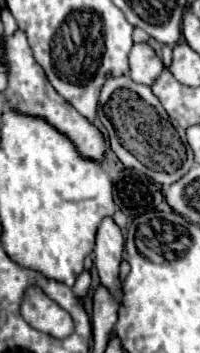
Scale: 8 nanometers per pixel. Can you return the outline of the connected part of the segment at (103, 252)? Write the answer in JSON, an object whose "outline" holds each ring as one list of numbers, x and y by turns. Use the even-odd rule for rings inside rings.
{"outline":[[113,218,101,220,95,236,93,262,99,270,101,284,107,286,117,298,121,296,121,280,119,280,119,264,123,256,123,234,121,228,113,222]]}

